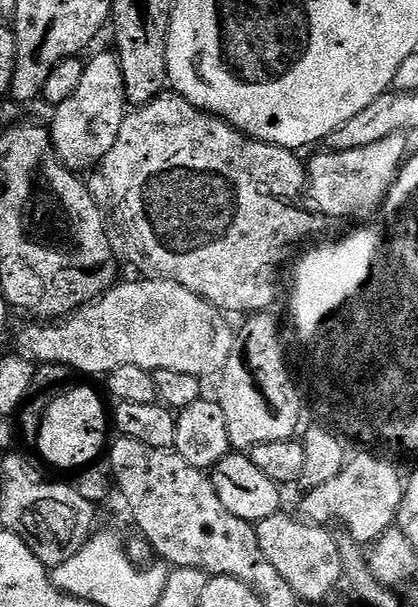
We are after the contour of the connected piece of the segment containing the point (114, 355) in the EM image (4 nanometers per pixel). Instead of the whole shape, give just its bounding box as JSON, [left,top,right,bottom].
[16,278,234,378]

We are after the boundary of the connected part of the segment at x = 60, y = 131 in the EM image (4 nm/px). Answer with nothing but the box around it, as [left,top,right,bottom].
[50,51,126,174]

